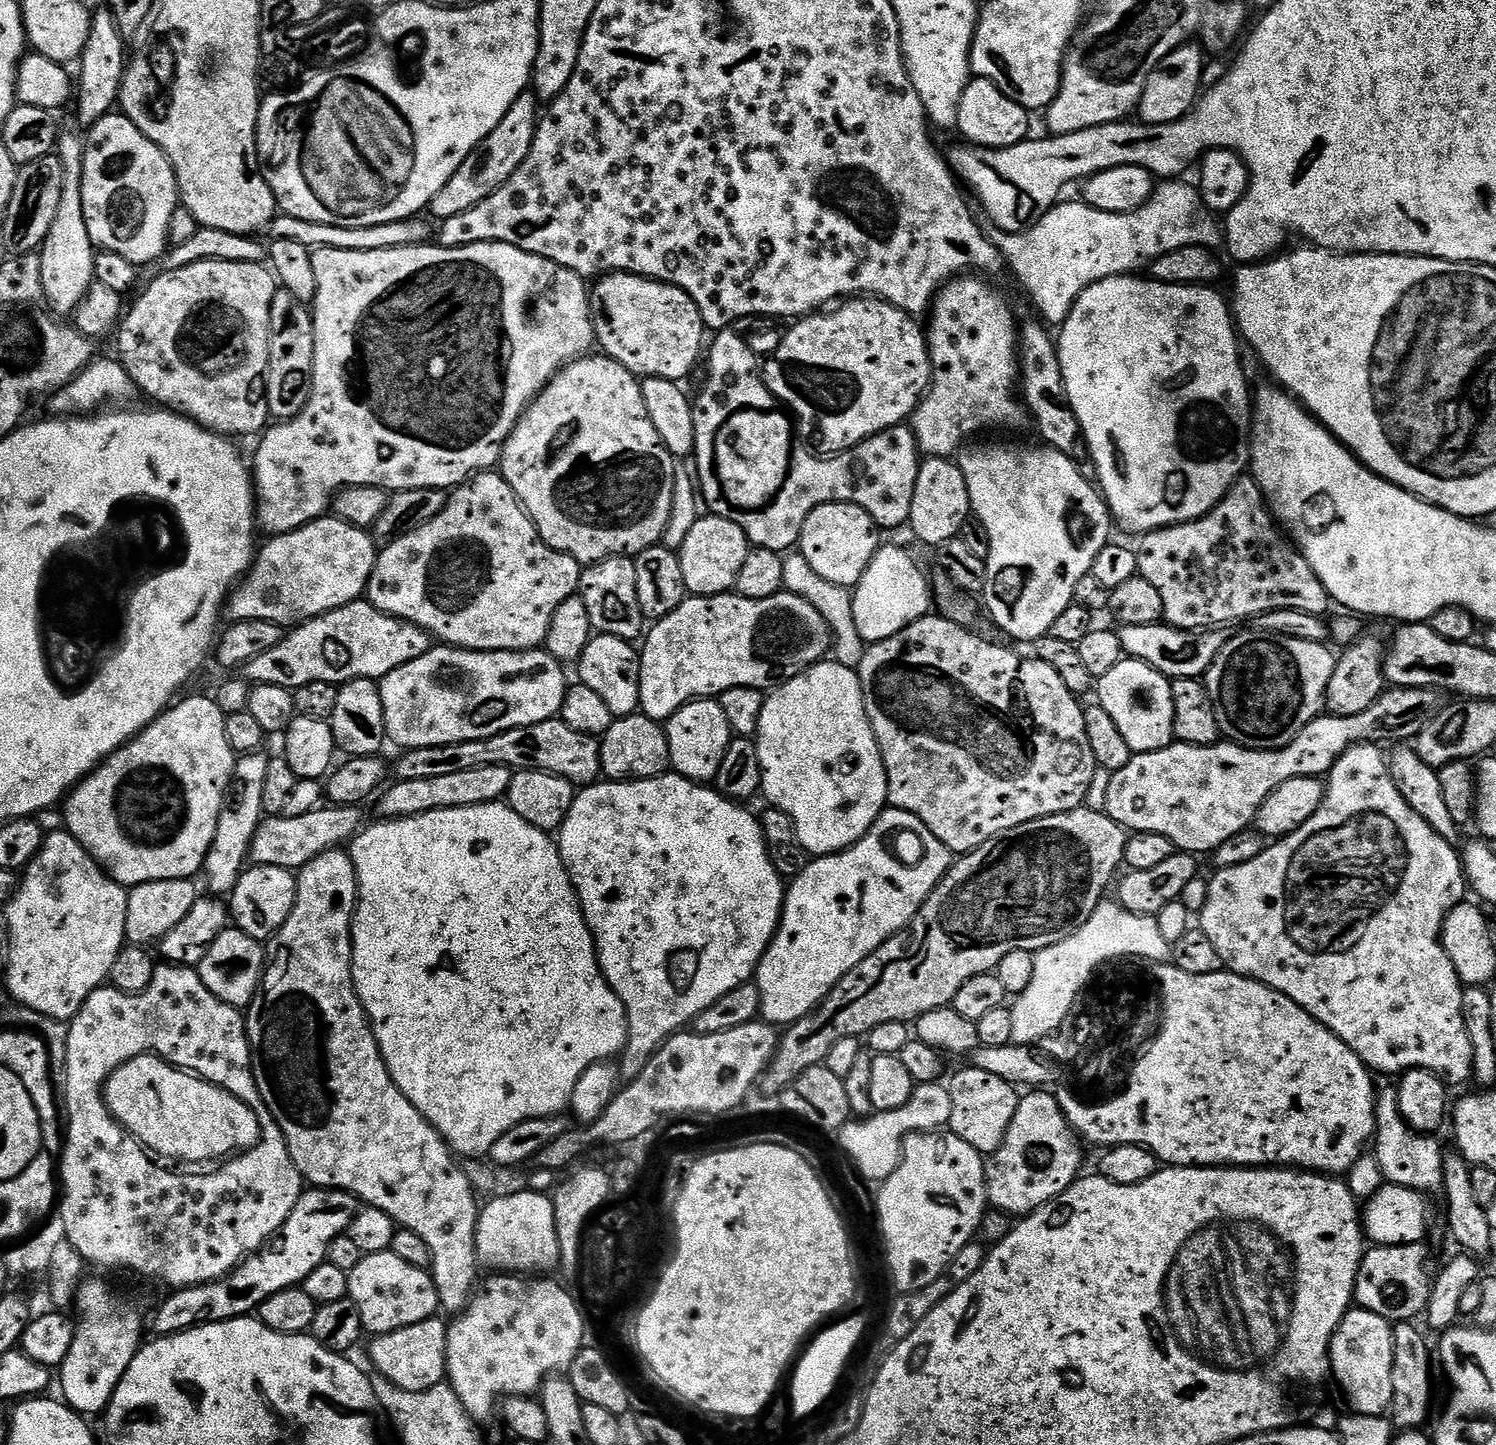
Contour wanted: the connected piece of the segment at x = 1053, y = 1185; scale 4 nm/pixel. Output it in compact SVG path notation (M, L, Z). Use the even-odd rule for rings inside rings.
M1032 1090L1029 1096L1021 1095L1018 1110L1014 1110L1014 1122L1010 1122L1002 1146L987 1157L984 1165L989 1205L1013 1218L1023 1218L1058 1198L1082 1172L1081 1137L1064 1116L1055 1095L1044 1091L1048 1090Z

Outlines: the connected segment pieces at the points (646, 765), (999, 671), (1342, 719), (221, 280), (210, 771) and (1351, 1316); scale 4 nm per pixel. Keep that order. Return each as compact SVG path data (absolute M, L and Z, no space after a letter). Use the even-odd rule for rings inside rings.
M617 716L613 719L610 730L599 737L600 770L609 781L649 780L663 776L669 771L672 759L668 745L668 733L665 725L649 716Z
M943 614L923 616L898 634L877 644L867 645L864 649L864 657L858 669L862 698L866 702L866 714L870 718L870 726L874 730L874 738L880 747L884 769L888 775L888 804L922 818L930 834L934 834L934 838L938 838L938 842L942 842L949 853L973 852L986 842L1015 832L1018 826L1026 822L1081 807L1087 801L1084 799L1092 788L1091 780L1098 773L1096 759L1086 738L1085 709L1080 708L1081 701L1070 690L1066 690L1066 682L1062 682L1061 676L1051 666L1025 656L1019 656L1000 644L991 644L990 641L975 636L965 625L947 620Z
M1397 688L1385 691L1383 696L1378 698L1378 702L1374 702L1374 706L1370 706L1370 710L1362 710L1362 714L1357 716L1330 716L1321 714L1315 720L1310 721L1305 728L1298 734L1298 738L1294 738L1294 742L1290 742L1290 746L1282 746L1278 750L1266 750L1259 752L1258 750L1250 750L1243 748L1231 742L1217 742L1210 746L1194 746L1193 744L1181 744L1174 742L1170 746L1166 746L1162 750L1154 750L1153 752L1137 752L1133 755L1130 762L1126 762L1126 766L1122 766L1122 770L1111 773L1107 777L1108 789L1104 792L1104 804L1106 815L1114 822L1118 822L1121 828L1129 833L1149 832L1150 834L1162 834L1162 838L1170 838L1173 849L1186 852L1189 854L1211 854L1215 852L1218 846L1222 846L1222 842L1226 842L1226 838L1234 838L1240 832L1249 831L1250 825L1255 821L1258 810L1262 806L1262 802L1266 802L1266 798L1270 794L1274 794L1274 790L1278 790L1278 786L1282 786L1282 782L1290 782L1290 778L1302 778L1303 776L1314 776L1317 778L1327 777L1328 771L1334 766L1334 762L1338 762L1338 758L1342 758L1342 754L1346 754L1346 750L1354 744L1376 744L1384 740L1387 736L1397 736L1400 742L1411 741L1421 732L1427 724L1433 720L1442 707L1441 693L1430 688Z
M199 260L155 278L118 325L118 359L137 389L157 405L179 412L209 432L229 438L263 433L270 424L264 381L268 374L270 306L278 290L275 275L264 264Z
M188 696L184 701L173 703L155 722L145 728L139 736L124 744L113 756L108 756L100 767L96 768L85 780L68 794L63 801L64 824L63 827L75 838L79 844L98 861L101 868L112 877L113 880L125 886L135 886L154 882L155 880L187 880L195 877L204 867L204 859L214 842L214 830L218 826L218 814L222 810L224 796L228 792L228 783L232 772L236 768L237 753L232 751L230 742L226 742L226 722L224 711L216 705L215 699L208 696Z
M1353 1307L1342 1318L1332 1336L1330 1376L1344 1391L1348 1404L1357 1416L1384 1416L1392 1407L1392 1371L1394 1370L1393 1325L1378 1314Z

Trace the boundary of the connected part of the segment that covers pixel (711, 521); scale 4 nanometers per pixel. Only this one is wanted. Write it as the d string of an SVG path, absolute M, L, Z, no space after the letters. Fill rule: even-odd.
M701 515L694 522L694 530L686 534L686 542L678 549L682 562L682 578L685 589L694 596L722 596L731 593L736 587L738 570L746 562L750 545L742 526L734 526L721 516Z

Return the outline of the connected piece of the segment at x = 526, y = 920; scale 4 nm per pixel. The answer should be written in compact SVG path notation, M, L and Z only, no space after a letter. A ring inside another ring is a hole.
M504 802L462 806L450 810L430 810L426 814L407 816L401 820L384 820L379 823L372 824L369 828L367 825L363 831L353 836L350 841L350 855L356 867L356 881L360 887L360 894L356 902L356 914L352 918L352 977L354 978L356 993L361 1002L364 1003L364 1012L368 1015L372 1025L372 1032L376 1035L380 1052L384 1056L386 1066L390 1070L398 1090L402 1090L402 1094L406 1094L406 1098L410 1098L413 1106L432 1123L434 1130L438 1130L440 1137L447 1142L449 1148L457 1157L487 1157L491 1153L494 1144L498 1142L498 1138L502 1138L508 1130L518 1126L524 1120L563 1113L571 1105L574 1086L578 1082L578 1078L582 1078L584 1071L591 1064L611 1061L623 1053L624 1045L628 1043L628 1015L618 998L618 994L604 977L604 971L600 968L599 960L596 959L596 943L591 930L588 928L584 912L580 908L580 900L576 897L576 888L572 885L570 874L564 868L557 841L549 833L538 830L534 826L530 826L530 822L518 818L518 814L514 814L514 810Z

